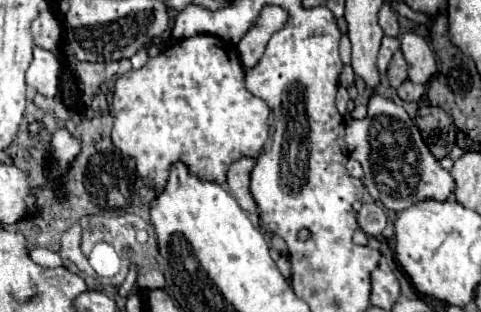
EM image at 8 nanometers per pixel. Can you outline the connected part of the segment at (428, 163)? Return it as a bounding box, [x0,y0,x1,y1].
[346,95,456,213]

